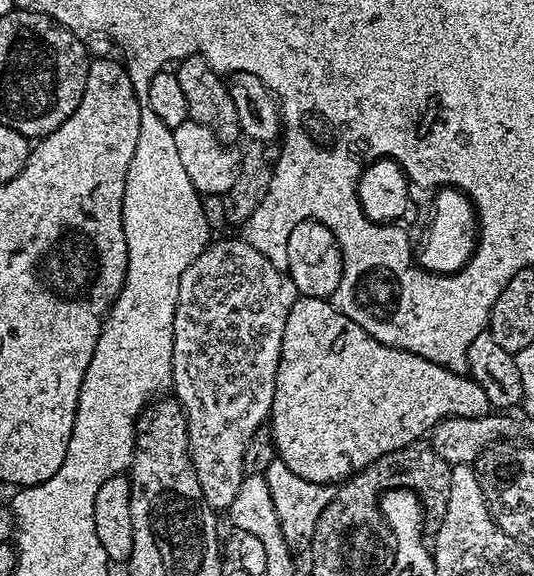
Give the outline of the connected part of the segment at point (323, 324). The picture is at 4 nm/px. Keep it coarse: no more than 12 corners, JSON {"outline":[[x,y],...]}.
{"outline":[[324,298],[291,304],[268,425],[340,484],[483,388]]}

